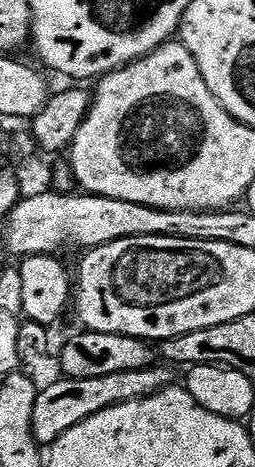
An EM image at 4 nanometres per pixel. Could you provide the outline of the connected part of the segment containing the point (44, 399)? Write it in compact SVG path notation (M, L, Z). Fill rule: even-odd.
M156 363L151 368L141 371L117 371L113 375L97 375L93 379L63 377L52 385L44 384L37 395L37 403L33 411L37 443L40 447L50 447L57 439L61 439L61 435L65 435L65 431L77 427L77 423L85 423L85 419L109 407L152 397L162 389L172 388L176 381L170 371L172 372L166 364Z

